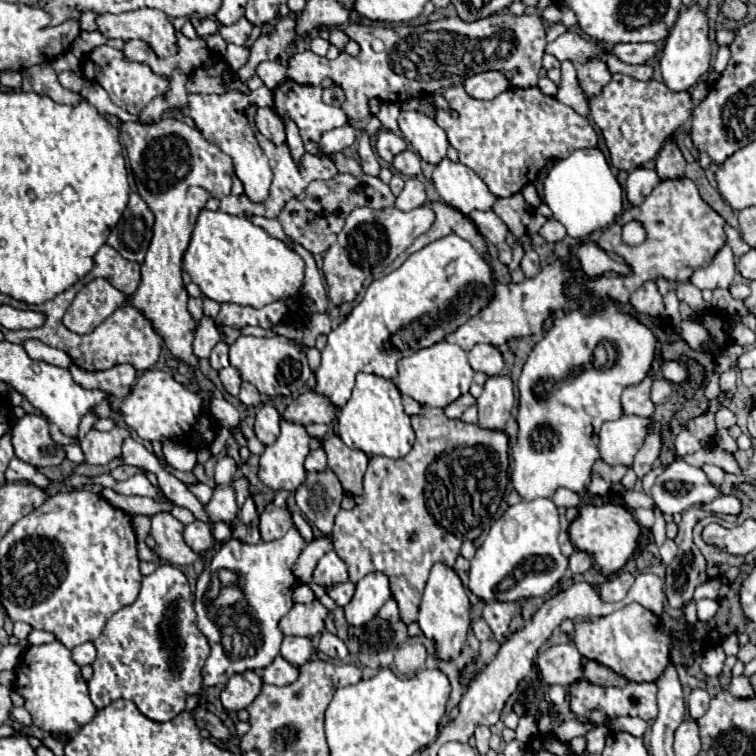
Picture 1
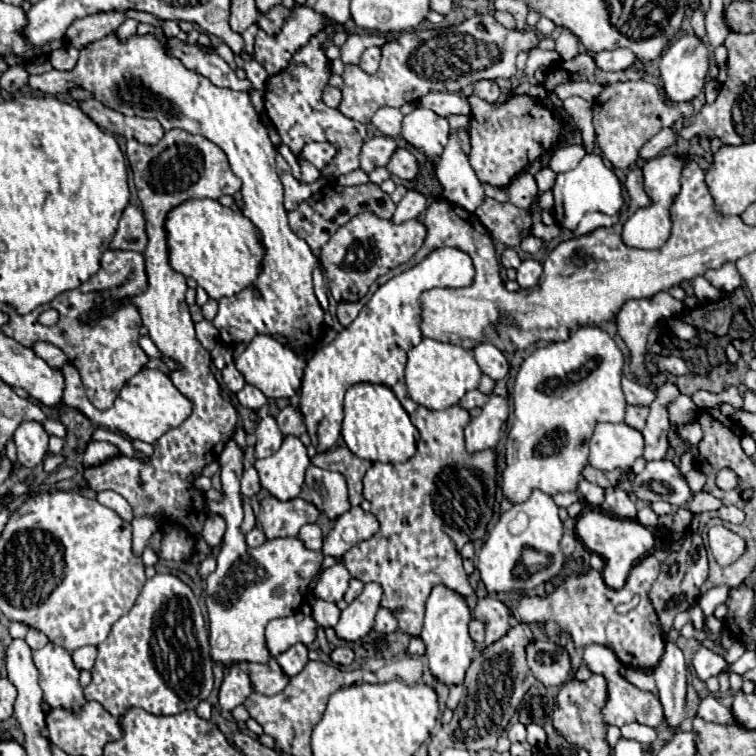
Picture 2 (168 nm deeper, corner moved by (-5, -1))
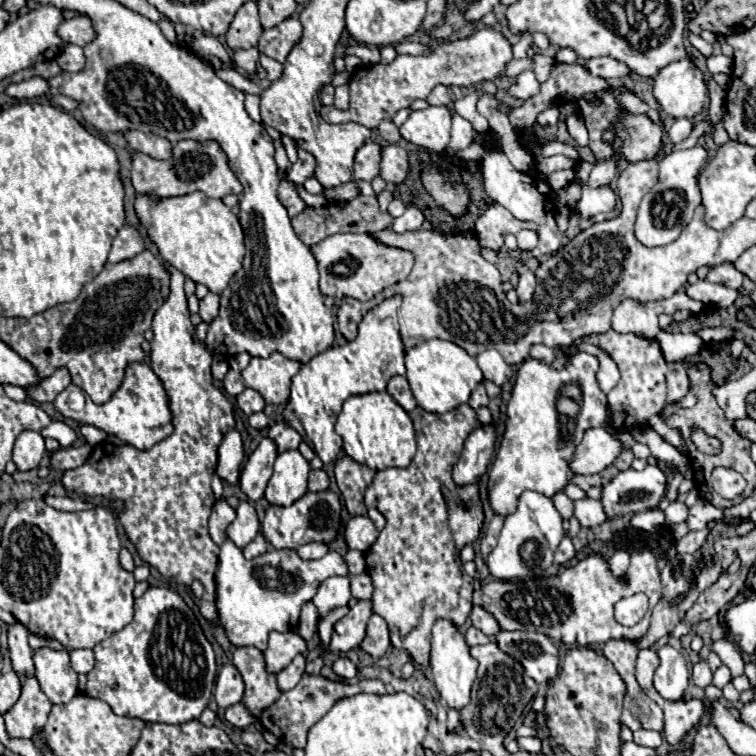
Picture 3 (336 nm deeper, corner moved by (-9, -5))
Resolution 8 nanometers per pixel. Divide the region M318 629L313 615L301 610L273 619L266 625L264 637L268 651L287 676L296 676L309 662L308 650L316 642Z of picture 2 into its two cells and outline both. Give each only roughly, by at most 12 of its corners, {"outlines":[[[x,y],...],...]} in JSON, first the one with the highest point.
{"outlines":[[[301,610],[271,620],[264,635],[271,657],[296,643],[312,648],[319,624]],[[296,643],[279,656],[278,665],[294,677],[309,662],[309,647]]]}

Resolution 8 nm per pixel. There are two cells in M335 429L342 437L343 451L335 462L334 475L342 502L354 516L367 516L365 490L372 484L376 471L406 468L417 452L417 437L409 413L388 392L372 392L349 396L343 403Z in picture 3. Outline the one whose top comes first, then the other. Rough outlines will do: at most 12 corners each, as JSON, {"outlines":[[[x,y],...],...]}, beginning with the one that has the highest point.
{"outlines":[[[386,391],[349,396],[342,454],[371,470],[417,452],[409,413]],[[345,454],[334,462],[346,509],[367,516],[365,490],[376,471]]]}

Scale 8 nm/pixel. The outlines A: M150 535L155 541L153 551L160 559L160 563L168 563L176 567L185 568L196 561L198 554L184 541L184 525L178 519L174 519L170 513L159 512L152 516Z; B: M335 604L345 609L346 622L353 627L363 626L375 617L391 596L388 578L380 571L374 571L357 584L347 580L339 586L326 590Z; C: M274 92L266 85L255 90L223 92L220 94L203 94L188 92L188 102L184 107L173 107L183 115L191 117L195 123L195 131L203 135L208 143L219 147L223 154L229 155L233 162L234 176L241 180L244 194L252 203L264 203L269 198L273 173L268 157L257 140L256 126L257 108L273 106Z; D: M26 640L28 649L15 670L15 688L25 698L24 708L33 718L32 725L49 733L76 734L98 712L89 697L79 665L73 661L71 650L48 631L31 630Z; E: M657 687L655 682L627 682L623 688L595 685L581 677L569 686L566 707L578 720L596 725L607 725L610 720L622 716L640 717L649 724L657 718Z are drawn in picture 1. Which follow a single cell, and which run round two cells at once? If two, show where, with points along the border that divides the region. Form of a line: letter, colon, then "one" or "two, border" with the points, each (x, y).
A: one
B: two, border (356, 584), (352, 596), (344, 607)
C: one
D: two, border (55, 640), (41, 644), (28, 646)
E: one

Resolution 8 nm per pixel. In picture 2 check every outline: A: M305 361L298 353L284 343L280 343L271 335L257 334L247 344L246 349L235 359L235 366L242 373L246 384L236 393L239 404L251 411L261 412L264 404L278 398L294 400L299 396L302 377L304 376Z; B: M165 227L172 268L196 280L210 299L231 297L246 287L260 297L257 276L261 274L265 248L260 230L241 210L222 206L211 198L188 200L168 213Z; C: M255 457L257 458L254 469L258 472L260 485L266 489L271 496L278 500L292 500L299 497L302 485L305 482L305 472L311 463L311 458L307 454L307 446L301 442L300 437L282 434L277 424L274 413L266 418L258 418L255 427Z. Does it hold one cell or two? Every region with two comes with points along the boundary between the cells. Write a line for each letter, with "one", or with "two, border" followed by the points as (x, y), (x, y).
A: two, border (246, 383), (254, 385), (269, 400)
B: one
C: two, border (285, 436), (273, 453), (257, 459)

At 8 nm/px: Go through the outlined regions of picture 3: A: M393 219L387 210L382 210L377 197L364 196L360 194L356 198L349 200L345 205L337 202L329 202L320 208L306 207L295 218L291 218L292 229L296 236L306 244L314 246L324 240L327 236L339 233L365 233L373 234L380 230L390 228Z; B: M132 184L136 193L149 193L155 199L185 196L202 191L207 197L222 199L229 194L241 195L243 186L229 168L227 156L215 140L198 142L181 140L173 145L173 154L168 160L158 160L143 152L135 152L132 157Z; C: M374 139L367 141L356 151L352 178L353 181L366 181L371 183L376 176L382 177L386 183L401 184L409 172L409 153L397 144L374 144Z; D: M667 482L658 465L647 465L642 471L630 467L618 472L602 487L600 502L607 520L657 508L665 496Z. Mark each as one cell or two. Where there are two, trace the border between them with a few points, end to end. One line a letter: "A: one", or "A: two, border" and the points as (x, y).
A: one
B: one
C: two, border (382, 144), (379, 160), (379, 175)
D: one

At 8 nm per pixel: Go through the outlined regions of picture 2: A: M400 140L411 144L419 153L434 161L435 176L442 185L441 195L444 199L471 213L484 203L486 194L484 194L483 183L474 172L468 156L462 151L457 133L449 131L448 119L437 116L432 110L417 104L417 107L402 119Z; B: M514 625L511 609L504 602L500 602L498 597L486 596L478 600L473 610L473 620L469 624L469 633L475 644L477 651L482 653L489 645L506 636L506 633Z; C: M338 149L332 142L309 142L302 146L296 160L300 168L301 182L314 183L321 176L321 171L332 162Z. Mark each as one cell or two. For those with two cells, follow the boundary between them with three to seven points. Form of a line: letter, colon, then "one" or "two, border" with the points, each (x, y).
A: two, border (450, 132), (448, 141), (440, 155), (433, 160)
B: two, border (473, 618), (478, 619), (484, 626), (484, 639), (478, 646)
C: two, border (300, 154), (310, 162), (320, 171)

